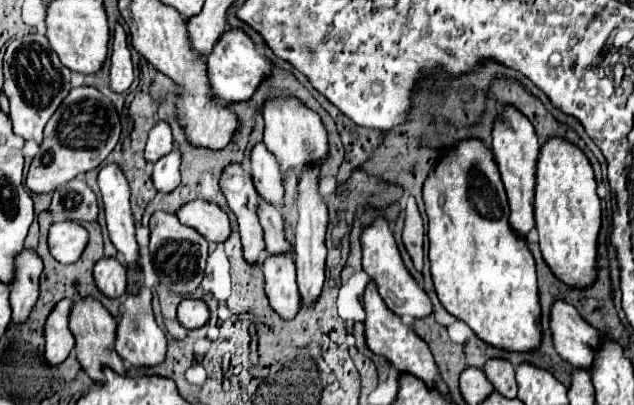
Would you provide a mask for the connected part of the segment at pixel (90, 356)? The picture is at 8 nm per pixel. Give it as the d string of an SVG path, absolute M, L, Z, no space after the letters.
M92 297L76 303L74 309L72 309L72 313L70 313L70 331L76 337L76 347L74 347L76 349L76 357L78 357L80 365L82 365L82 369L88 373L88 377L92 381L96 381L96 383L98 381L104 383L102 369L106 369L106 367L110 367L116 373L126 375L126 365L118 357L118 353L114 351L116 327L118 327L118 323L114 321L114 317L106 311L106 307L100 301L96 301Z

